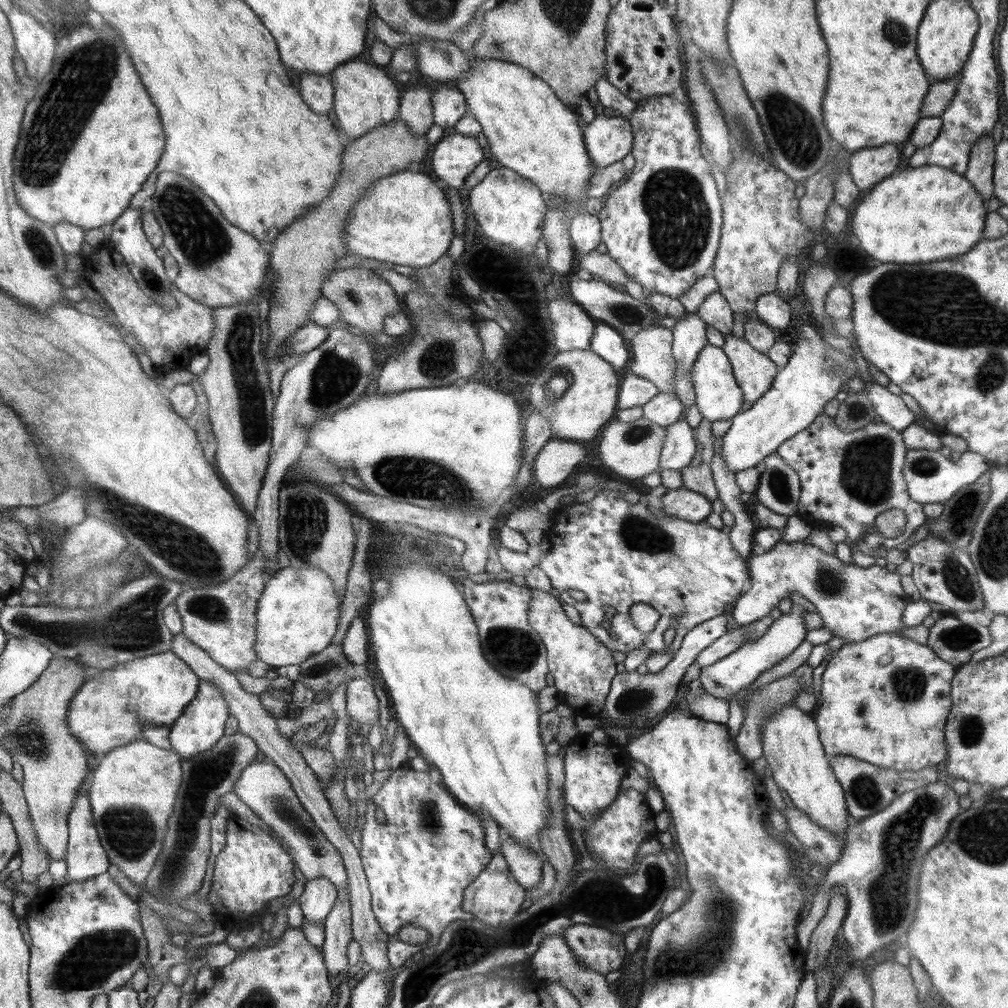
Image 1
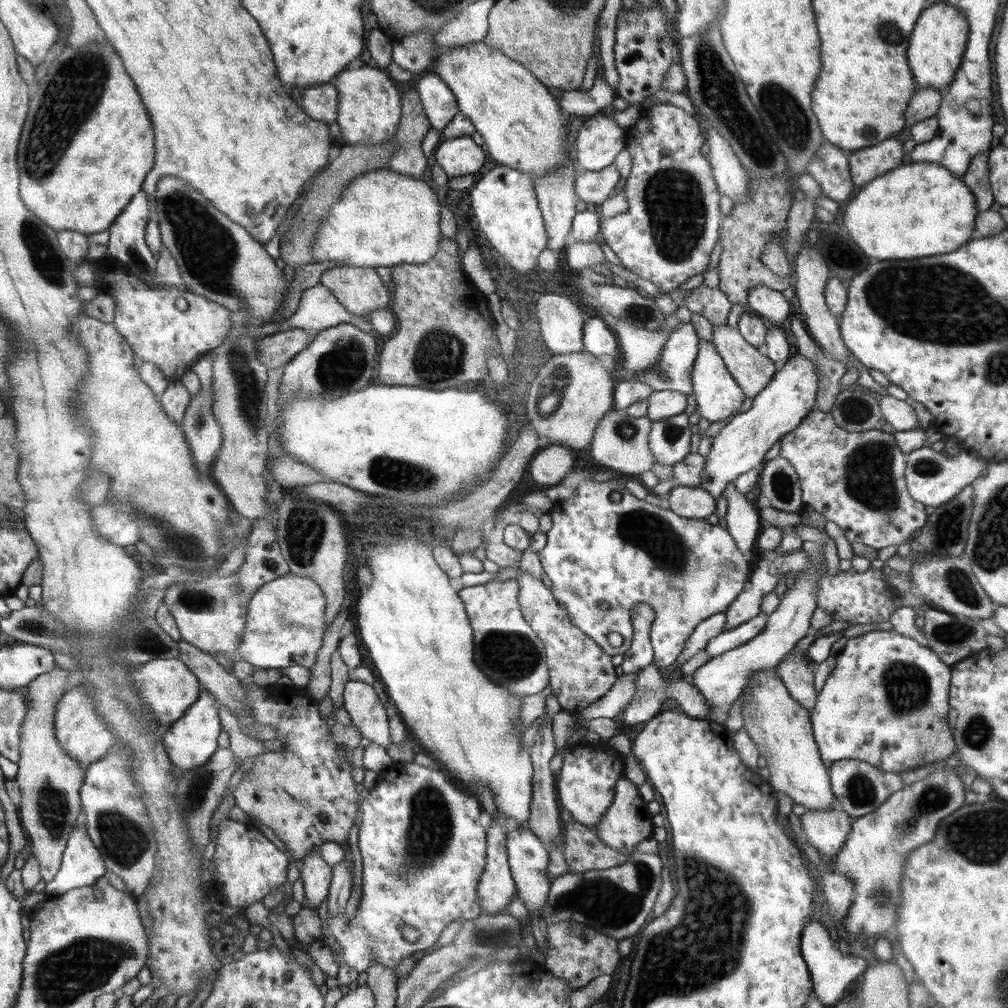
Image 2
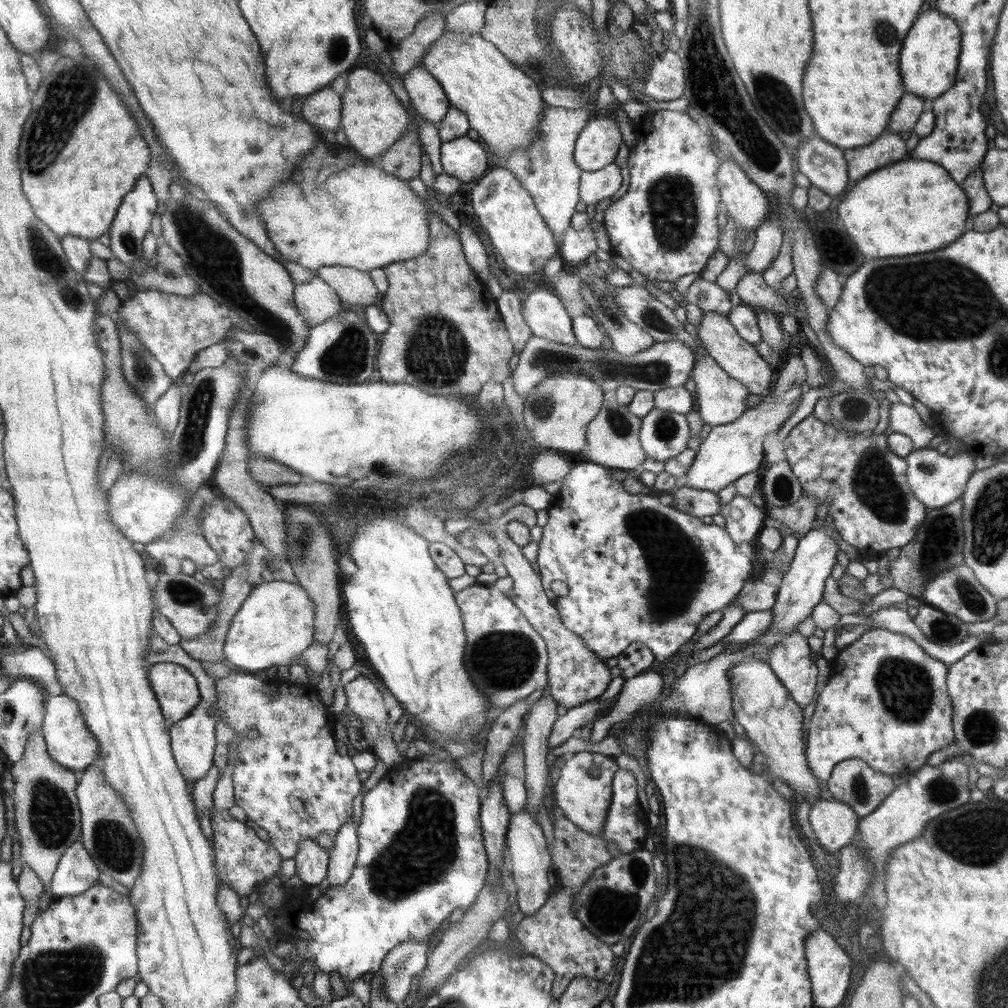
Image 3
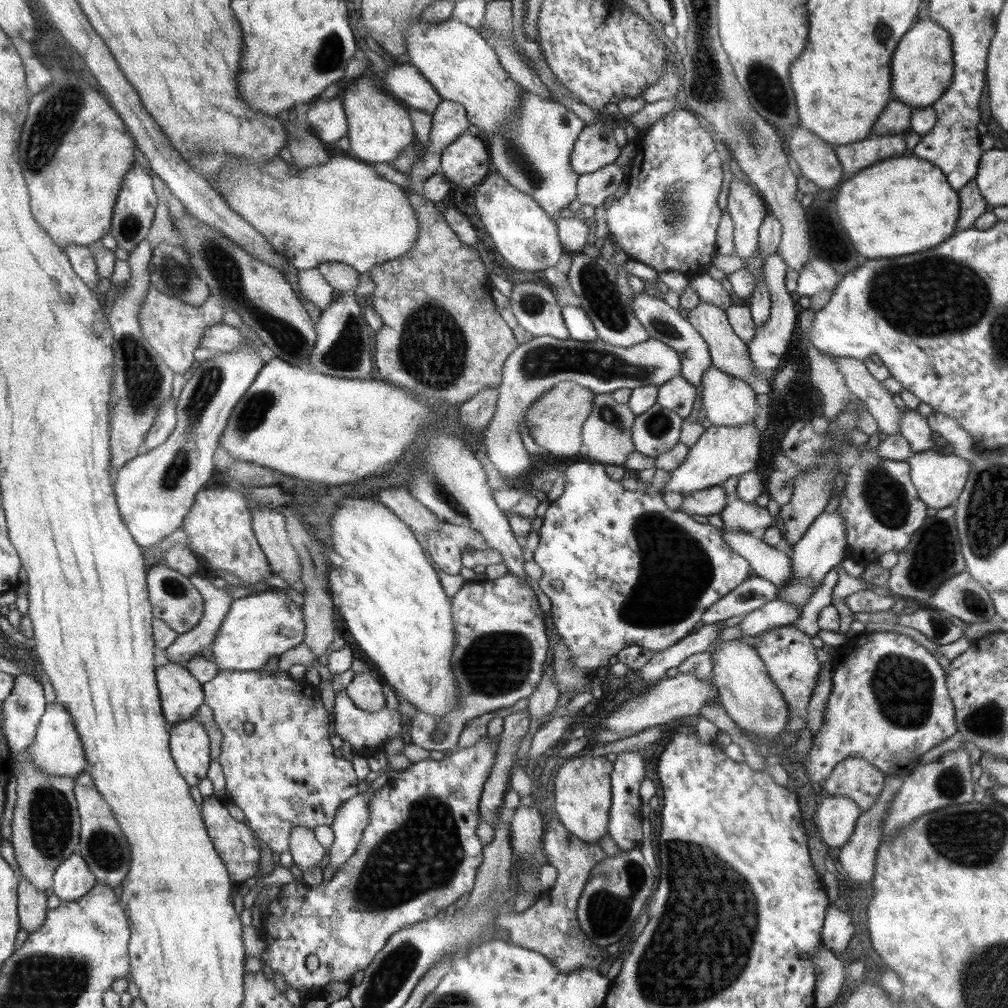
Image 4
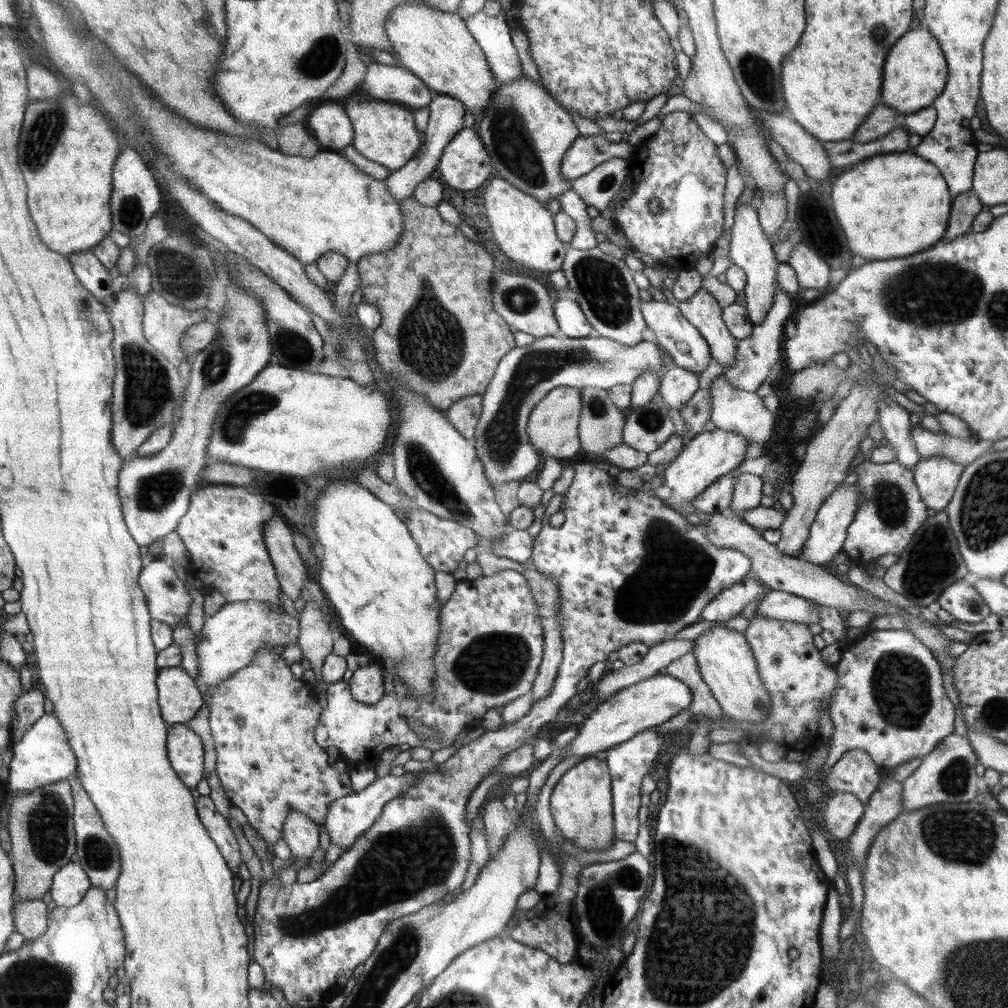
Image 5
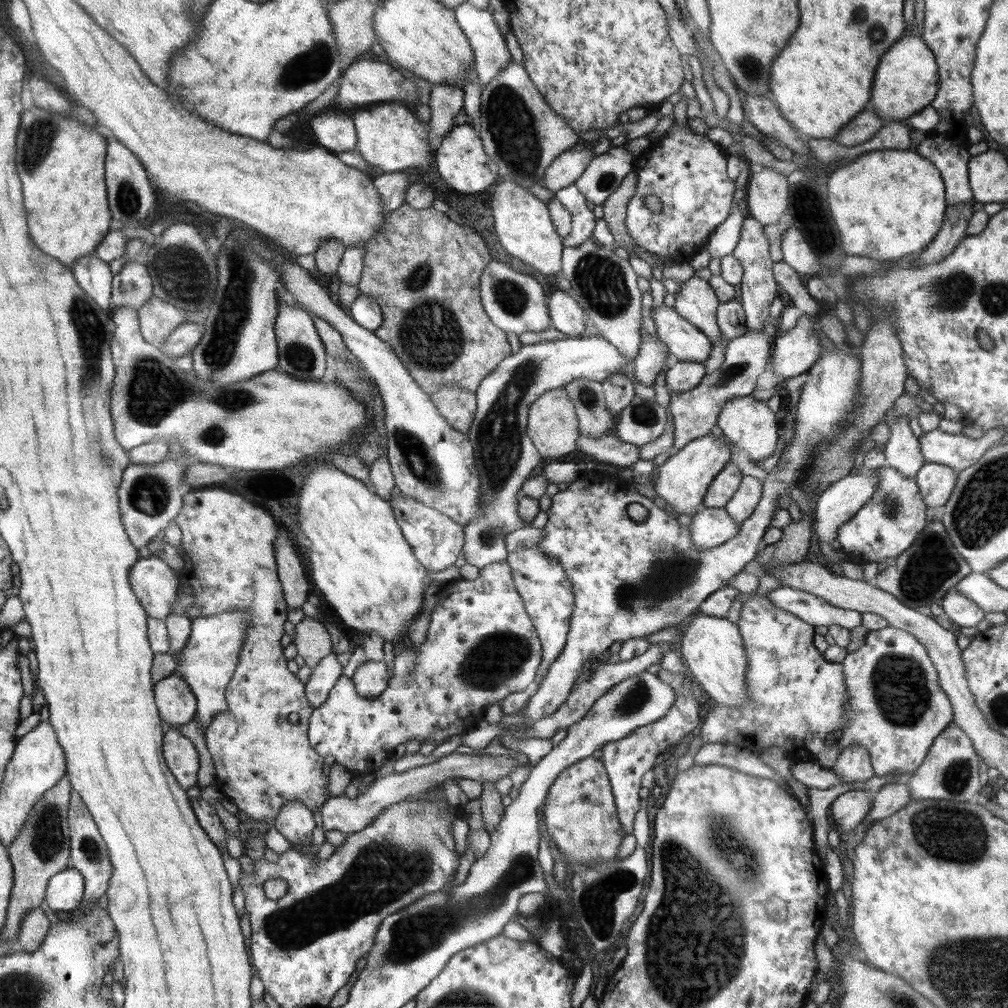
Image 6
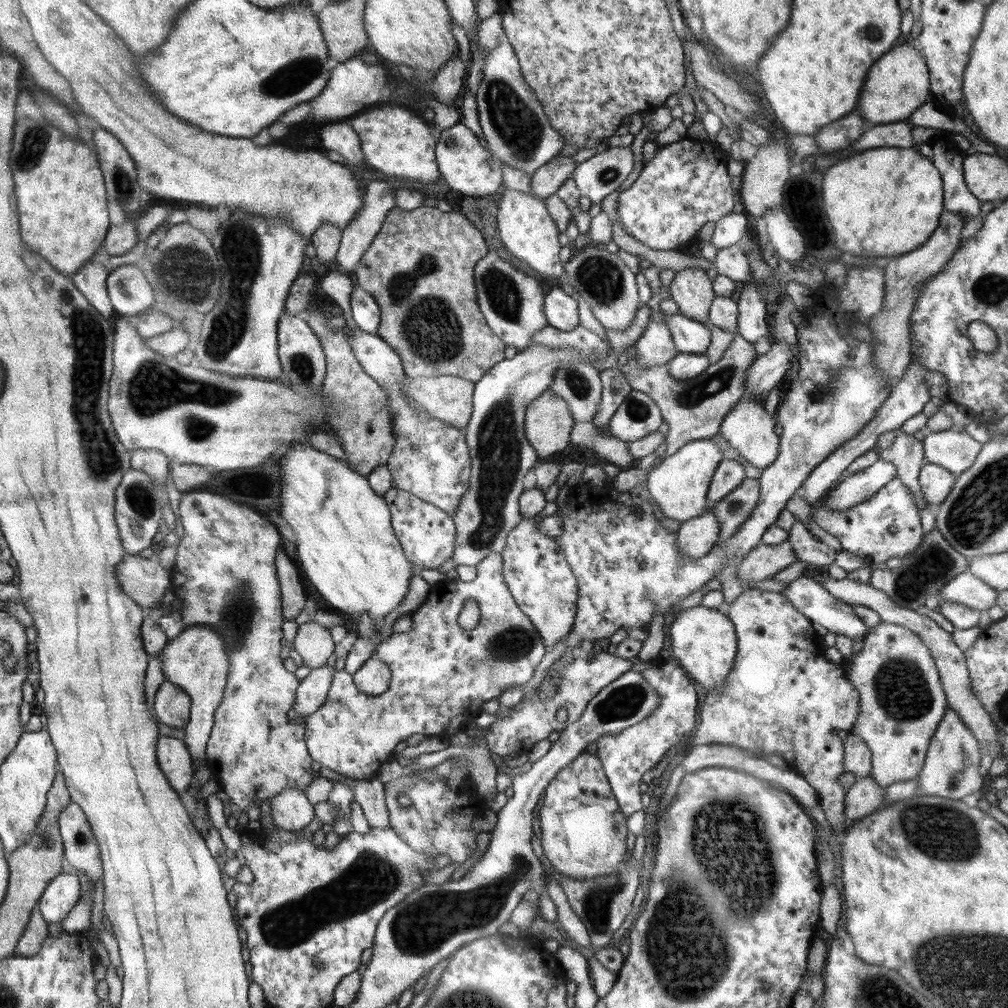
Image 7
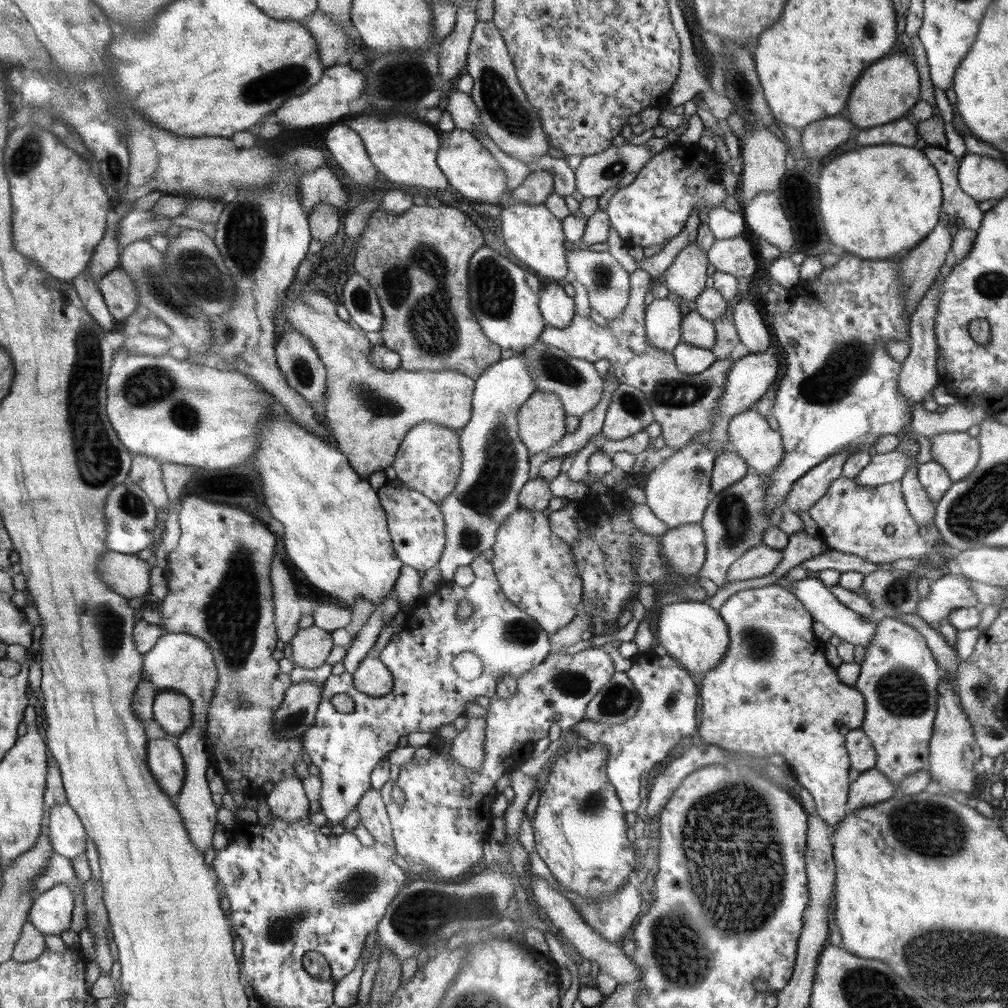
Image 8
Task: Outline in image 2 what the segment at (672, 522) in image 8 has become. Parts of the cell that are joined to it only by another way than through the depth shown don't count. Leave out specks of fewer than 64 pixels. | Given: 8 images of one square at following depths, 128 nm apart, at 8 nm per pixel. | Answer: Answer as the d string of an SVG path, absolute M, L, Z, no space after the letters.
M802 354L789 358L788 362L774 373L766 387L753 398L752 407L749 411L734 414L730 422L722 428L721 432L712 437L710 453L706 457L706 465L704 465L704 471L700 475L700 488L709 492L717 500L724 493L728 482L734 482L741 474L754 470L756 466L760 466L768 450L776 442L780 441L784 435L796 429L800 425L800 421L812 411L812 408L816 408L818 368L814 368L814 365L818 364L812 364Z

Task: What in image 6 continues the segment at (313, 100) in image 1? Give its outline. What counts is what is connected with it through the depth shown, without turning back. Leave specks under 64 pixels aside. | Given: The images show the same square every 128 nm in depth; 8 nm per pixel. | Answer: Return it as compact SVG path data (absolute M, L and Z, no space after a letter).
M322 112L312 120L312 128L326 150L349 152L357 149L357 132L351 116L342 112Z

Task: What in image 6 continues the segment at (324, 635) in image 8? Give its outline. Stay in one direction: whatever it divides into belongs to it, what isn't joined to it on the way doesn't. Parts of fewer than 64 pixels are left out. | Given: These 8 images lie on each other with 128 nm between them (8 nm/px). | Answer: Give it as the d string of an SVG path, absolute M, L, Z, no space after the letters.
M309 616L296 625L296 635L292 638L293 644L311 669L328 654L332 653L330 634L323 626L321 620Z

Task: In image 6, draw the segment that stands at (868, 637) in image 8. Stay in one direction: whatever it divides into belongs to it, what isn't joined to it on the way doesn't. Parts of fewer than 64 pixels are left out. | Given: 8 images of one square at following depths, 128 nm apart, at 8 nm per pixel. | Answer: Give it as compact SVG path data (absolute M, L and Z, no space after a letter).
M784 585L776 590L770 590L766 597L776 607L794 614L815 628L840 626L851 631L862 624L862 616L858 611L832 606L824 597L790 586Z

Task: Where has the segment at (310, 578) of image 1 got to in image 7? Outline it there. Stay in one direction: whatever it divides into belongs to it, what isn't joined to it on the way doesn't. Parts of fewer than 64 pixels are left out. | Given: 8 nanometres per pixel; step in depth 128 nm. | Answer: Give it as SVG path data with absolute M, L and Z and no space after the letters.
M188 627L175 638L167 640L164 649L156 655L160 658L166 681L176 684L191 698L190 718L185 726L184 744L192 756L192 764L204 766L206 746L214 724L214 715L224 694L230 662L224 652L223 641L207 627Z

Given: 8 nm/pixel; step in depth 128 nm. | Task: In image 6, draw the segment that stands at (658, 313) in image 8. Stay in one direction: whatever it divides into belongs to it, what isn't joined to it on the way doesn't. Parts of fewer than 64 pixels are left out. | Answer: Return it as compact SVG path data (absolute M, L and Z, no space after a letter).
M657 334L651 335L650 340L640 343L638 355L632 361L633 376L644 386L653 386L656 376L668 362L668 356L666 343Z

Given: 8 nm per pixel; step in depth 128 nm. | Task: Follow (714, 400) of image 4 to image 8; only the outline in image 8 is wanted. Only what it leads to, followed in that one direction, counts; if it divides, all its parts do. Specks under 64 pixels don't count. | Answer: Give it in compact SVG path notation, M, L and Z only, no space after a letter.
M756 408L736 414L728 426L727 434L732 449L756 473L764 477L780 466L784 456L780 433L768 425L767 417Z

